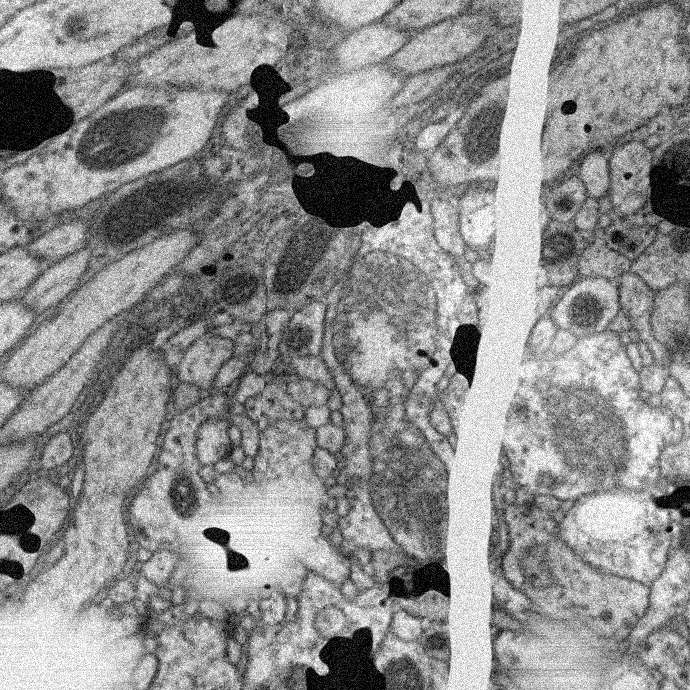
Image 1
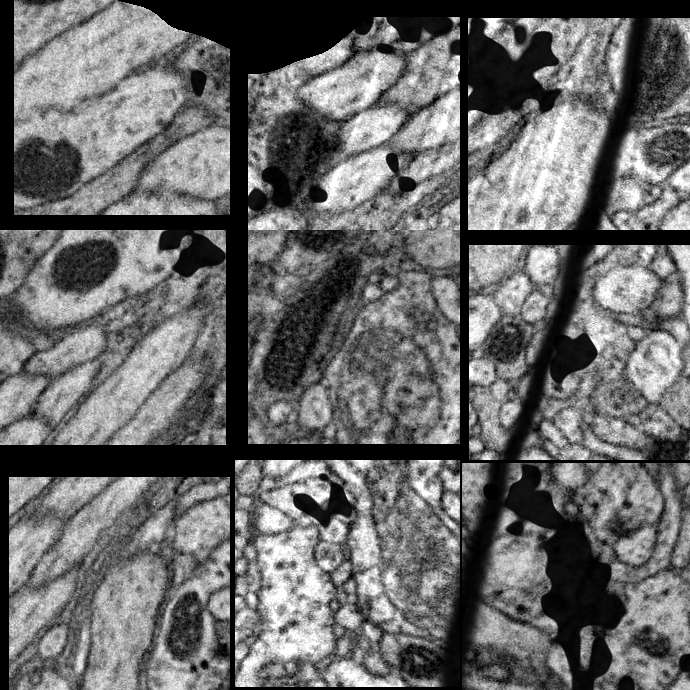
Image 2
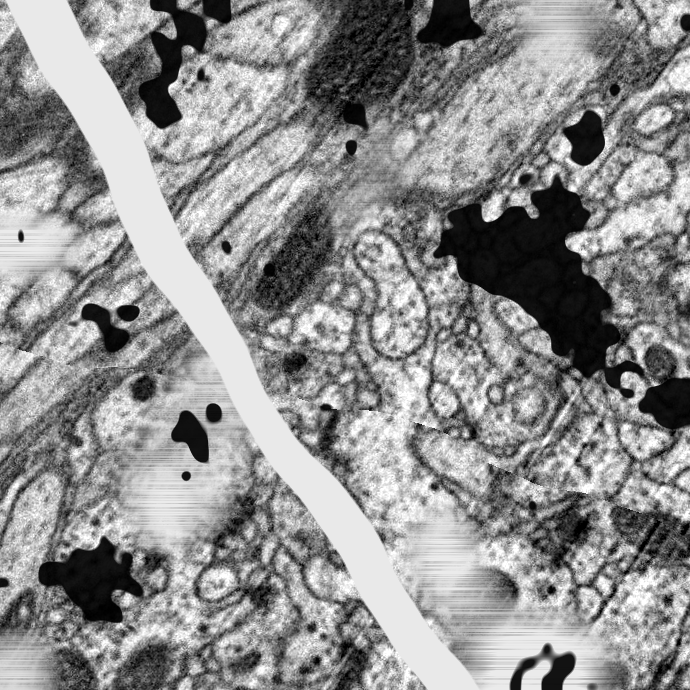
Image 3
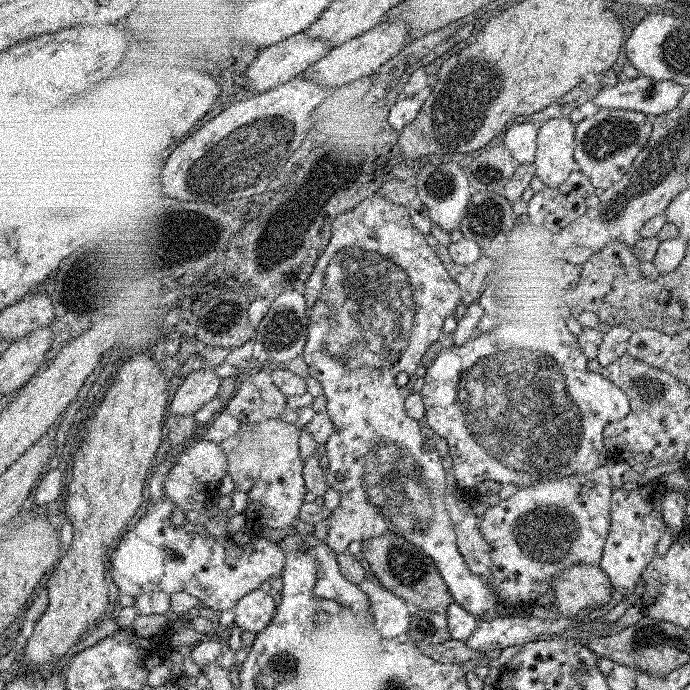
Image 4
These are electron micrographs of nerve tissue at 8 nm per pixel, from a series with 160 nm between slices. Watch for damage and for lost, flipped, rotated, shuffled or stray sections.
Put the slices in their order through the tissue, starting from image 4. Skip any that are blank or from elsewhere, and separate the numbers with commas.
4, 1, 2, 3

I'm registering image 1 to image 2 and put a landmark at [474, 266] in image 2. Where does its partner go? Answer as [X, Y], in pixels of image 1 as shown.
[492, 174]

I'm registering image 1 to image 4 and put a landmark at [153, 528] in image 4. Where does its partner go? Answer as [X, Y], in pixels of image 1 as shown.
[165, 481]

